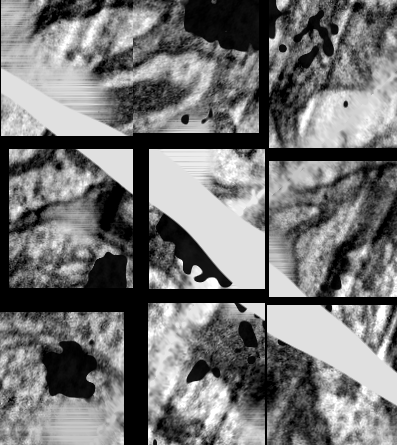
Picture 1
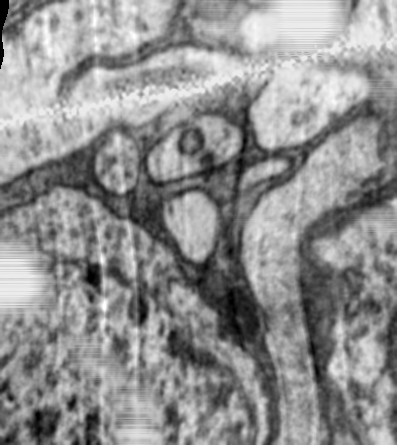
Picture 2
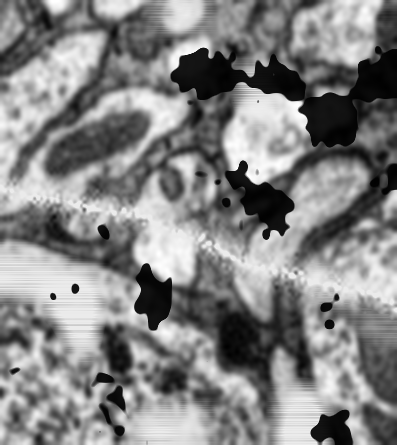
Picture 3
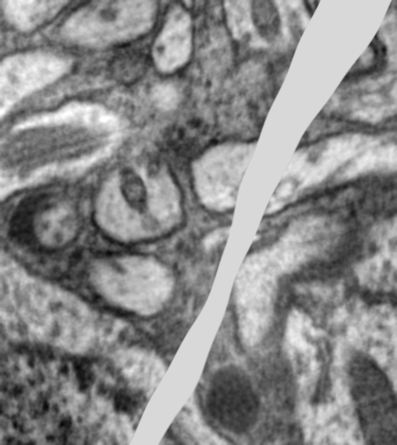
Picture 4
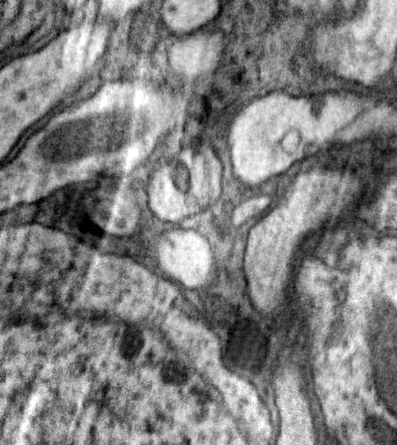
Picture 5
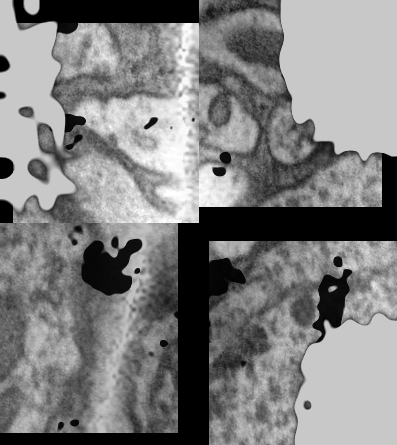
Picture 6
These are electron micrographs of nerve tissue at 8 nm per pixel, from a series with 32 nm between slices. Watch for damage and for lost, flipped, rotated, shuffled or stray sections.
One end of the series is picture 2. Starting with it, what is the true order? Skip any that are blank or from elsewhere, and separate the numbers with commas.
2, 6, 3, 5, 4, 1

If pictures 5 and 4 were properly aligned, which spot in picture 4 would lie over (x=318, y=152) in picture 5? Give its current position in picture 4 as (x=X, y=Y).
(x=315, y=193)

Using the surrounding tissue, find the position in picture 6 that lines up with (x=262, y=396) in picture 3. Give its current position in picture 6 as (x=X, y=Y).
(x=138, y=347)

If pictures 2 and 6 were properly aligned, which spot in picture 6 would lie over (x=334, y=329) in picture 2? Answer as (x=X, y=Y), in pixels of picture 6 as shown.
(x=71, y=317)

